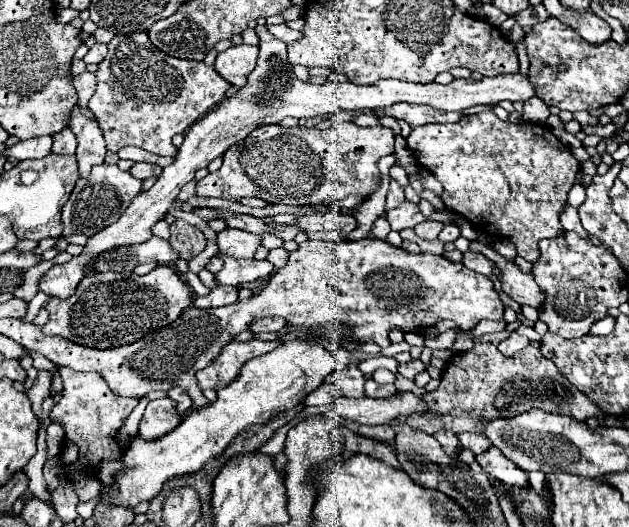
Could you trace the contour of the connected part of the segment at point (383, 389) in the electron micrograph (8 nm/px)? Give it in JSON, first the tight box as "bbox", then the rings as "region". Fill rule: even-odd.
{"bbox":[365,379,397,399],"region":[[[367,379],[367,383],[365,383],[365,395],[367,397],[379,399],[379,397],[391,397],[393,393],[397,393],[395,385],[379,385],[373,379]]]}

